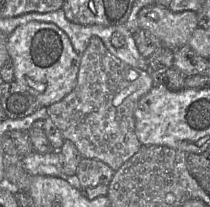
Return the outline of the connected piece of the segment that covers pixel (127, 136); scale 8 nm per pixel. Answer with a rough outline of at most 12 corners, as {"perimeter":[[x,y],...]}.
{"perimeter":[[92,37],[48,117],[116,172],[142,146],[134,112],[153,74]]}

